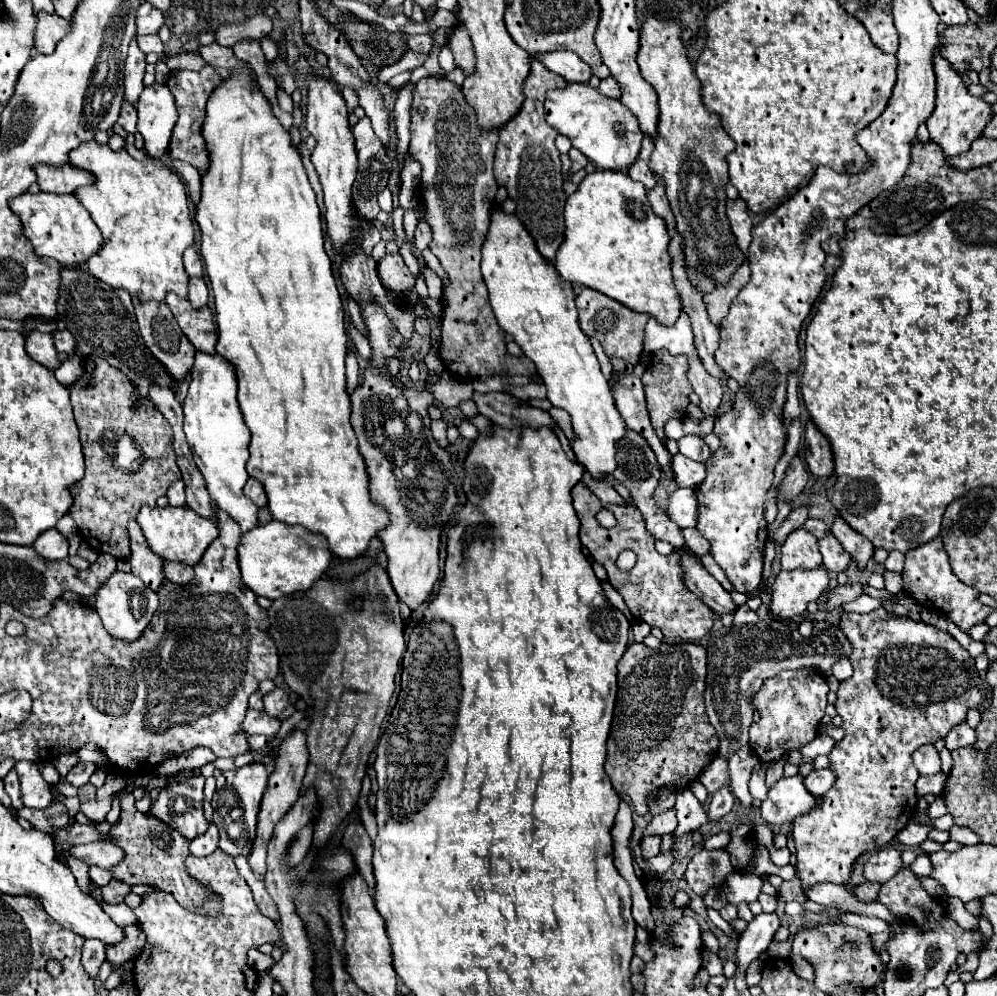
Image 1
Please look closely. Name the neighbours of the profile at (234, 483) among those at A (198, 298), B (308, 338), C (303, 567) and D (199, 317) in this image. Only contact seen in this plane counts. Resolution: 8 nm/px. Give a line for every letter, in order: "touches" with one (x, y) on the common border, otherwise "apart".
A: apart
B: touches (240, 409)
C: touches (250, 530)
D: touches (205, 352)

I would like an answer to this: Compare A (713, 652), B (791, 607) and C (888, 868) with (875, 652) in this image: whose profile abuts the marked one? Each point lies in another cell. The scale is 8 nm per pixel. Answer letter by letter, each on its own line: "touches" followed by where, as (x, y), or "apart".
A: touches (846, 638)
B: apart
C: touches (882, 846)

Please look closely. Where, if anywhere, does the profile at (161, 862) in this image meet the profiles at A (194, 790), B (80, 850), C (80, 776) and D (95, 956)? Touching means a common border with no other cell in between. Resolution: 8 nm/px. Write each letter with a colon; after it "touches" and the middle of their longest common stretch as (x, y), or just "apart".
A: touches (169, 826)
B: touches (122, 849)
C: apart
D: apart

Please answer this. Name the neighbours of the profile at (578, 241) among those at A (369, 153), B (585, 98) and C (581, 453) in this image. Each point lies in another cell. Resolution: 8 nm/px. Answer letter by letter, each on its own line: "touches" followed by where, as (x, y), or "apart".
A: apart
B: touches (613, 169)
C: touches (562, 277)

